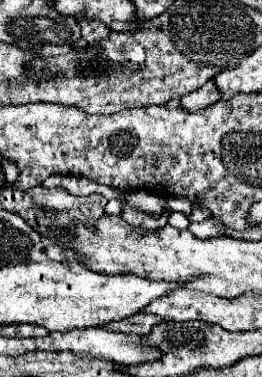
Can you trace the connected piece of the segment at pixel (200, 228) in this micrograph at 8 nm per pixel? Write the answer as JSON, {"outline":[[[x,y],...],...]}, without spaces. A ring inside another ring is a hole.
{"outline":[[[209,218],[205,222],[195,222],[195,224],[189,224],[189,230],[199,236],[199,238],[215,238],[215,236],[221,236],[221,222],[215,220],[215,218]]]}

